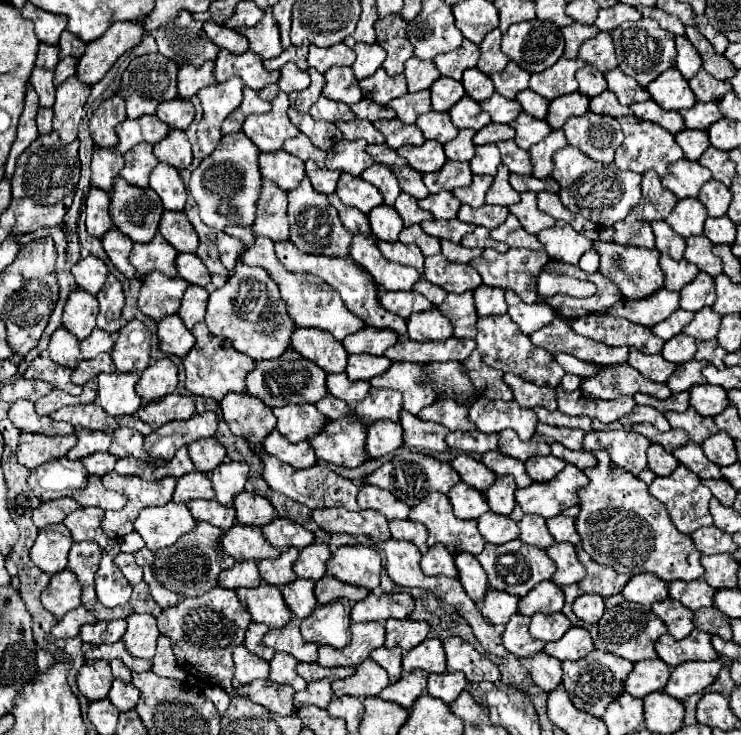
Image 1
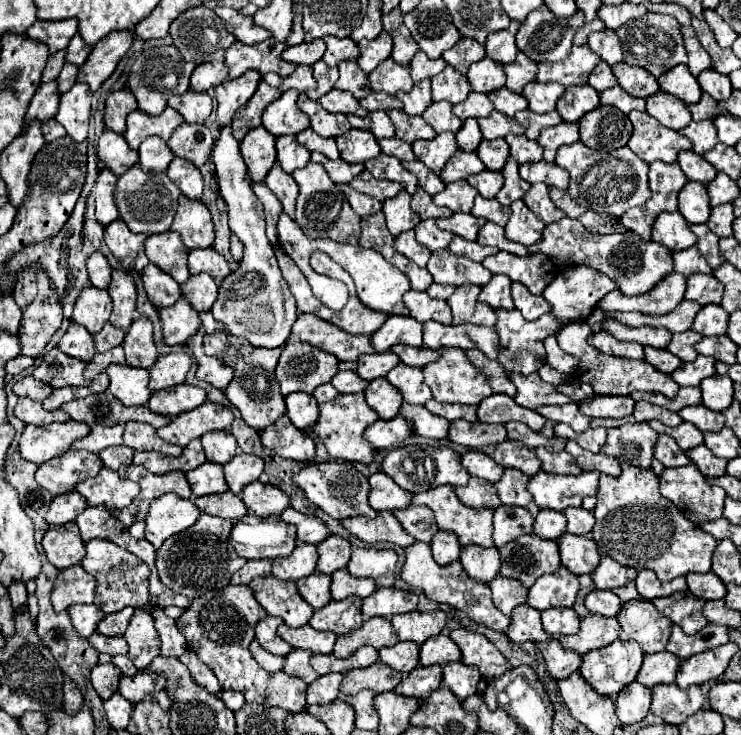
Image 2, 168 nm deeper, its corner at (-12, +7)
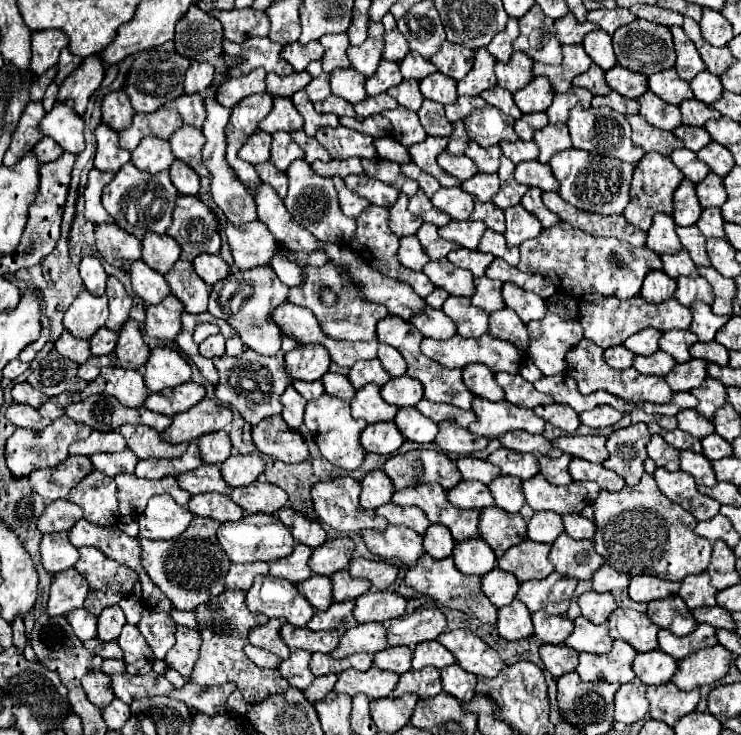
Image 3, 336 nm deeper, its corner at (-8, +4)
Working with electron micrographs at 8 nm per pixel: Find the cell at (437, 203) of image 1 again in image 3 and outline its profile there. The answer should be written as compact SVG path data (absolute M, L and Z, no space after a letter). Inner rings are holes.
M460 186L440 188L432 196L432 204L444 214L448 214L452 220L468 220L474 208L474 196L464 192Z

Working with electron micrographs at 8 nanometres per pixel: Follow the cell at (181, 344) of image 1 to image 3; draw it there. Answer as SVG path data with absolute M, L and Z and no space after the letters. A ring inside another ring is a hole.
M166 296L160 304L156 304L156 306L148 306L146 308L146 334L150 336L150 338L158 338L158 340L174 340L176 336L178 336L178 332L180 332L180 328L182 328L182 322L180 322L180 318L182 318L182 312L184 312L184 306L180 304L180 300L176 300L176 296Z

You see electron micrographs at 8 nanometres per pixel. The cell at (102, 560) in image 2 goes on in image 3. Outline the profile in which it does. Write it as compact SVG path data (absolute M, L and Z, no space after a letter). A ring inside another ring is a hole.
M80 548L80 560L74 566L90 584L84 608L92 614L100 614L104 608L116 606L122 598L132 594L138 582L136 572L124 564L116 564L112 558L104 556L98 548Z

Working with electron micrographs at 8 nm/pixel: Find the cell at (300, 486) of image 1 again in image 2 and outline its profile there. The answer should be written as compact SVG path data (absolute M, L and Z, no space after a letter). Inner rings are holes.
M318 463L304 467L298 475L294 475L296 485L306 493L306 497L320 507L324 513L342 521L346 517L376 517L376 511L368 505L368 479L352 465L352 463Z

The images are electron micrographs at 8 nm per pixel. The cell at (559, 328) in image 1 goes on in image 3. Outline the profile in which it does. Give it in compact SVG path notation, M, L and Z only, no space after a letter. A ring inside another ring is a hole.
M612 346L608 350L604 350L604 360L608 366L612 368L630 368L632 366L632 360L634 360L634 354L628 352L624 346Z

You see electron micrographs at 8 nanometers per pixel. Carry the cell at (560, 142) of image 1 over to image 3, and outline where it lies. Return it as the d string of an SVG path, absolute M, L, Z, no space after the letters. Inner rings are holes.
M548 124L546 128L534 132L534 142L540 146L538 162L542 162L542 164L548 164L552 154L572 146L566 124Z

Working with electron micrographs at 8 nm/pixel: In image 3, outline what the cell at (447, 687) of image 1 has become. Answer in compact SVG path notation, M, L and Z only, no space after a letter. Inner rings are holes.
M458 664L446 666L444 670L440 670L442 674L442 686L444 692L452 694L454 698L458 698L460 702L468 702L474 696L474 688L476 688L476 676L464 672Z

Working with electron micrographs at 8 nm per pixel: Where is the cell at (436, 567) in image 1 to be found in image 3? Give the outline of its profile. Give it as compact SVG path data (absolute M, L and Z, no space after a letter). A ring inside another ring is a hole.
M432 524L424 534L424 550L434 560L444 560L444 558L452 556L454 546L456 546L456 542L454 542L452 534L442 524Z

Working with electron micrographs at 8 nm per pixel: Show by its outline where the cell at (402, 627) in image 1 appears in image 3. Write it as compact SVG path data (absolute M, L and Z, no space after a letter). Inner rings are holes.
M438 608L428 610L430 616L426 620L416 614L406 614L400 618L392 618L388 626L388 646L408 646L414 648L420 642L436 640L440 632L446 628L446 618Z

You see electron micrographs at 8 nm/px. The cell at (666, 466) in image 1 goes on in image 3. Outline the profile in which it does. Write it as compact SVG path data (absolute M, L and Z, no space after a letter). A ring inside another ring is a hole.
M652 436L646 448L648 448L648 456L656 462L656 466L662 466L666 470L680 470L680 462L678 462L680 450L666 444L660 436Z

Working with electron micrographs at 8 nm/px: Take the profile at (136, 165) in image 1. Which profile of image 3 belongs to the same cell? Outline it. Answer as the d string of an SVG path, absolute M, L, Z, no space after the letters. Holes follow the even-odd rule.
M144 138L138 148L132 152L132 162L136 168L156 174L162 170L168 170L174 162L170 144L160 138Z

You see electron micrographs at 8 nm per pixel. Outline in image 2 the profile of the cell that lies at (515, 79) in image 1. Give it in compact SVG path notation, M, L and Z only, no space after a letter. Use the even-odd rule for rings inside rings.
M520 51L514 63L504 65L504 73L506 73L506 87L514 93L522 93L524 85L536 79L536 63Z

